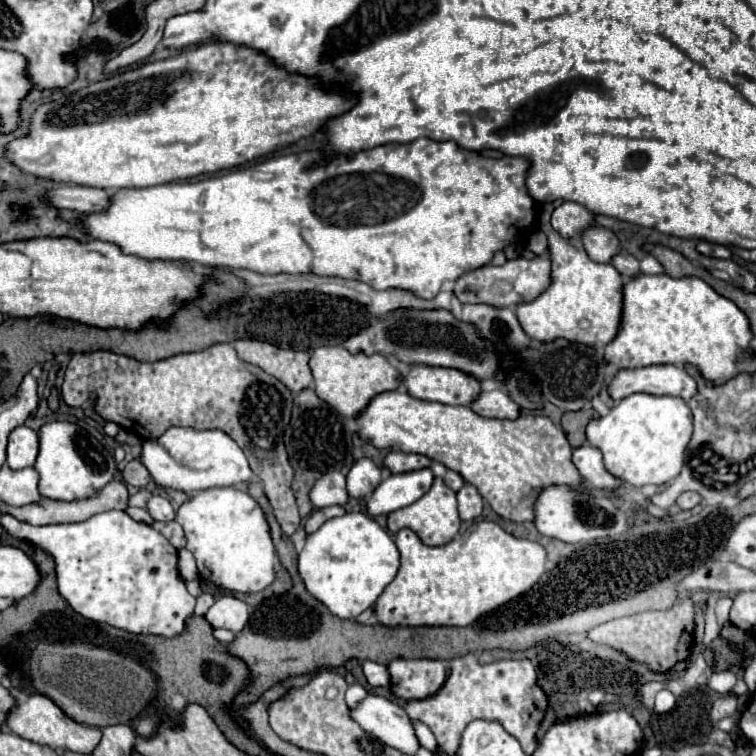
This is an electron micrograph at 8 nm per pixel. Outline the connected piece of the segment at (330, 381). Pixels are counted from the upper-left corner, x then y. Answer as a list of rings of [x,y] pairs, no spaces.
[[[320,346],[310,356],[310,370],[314,376],[314,390],[320,400],[338,408],[342,416],[354,418],[380,392],[396,390],[402,384],[402,374],[382,354],[350,354],[342,346]]]

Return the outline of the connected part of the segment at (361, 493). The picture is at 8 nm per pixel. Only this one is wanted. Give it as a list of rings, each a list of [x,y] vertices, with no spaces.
[[[360,458],[352,464],[346,476],[346,488],[352,498],[364,498],[380,484],[382,472],[370,458]]]

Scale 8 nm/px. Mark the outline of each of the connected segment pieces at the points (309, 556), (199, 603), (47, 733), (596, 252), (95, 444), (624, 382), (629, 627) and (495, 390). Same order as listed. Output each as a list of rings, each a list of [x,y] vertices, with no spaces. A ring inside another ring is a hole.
[[[348,512],[346,516],[324,522],[320,530],[316,530],[306,538],[306,546],[298,558],[298,570],[308,592],[338,618],[356,618],[358,614],[374,606],[382,590],[394,580],[398,566],[400,566],[400,552],[392,536],[376,520],[366,518],[366,514],[360,512]]]
[[[200,594],[198,598],[196,598],[196,614],[200,614],[200,616],[204,616],[206,614],[206,610],[212,606],[212,602],[214,602],[214,596],[212,594]]]
[[[30,694],[26,702],[18,702],[6,716],[4,722],[14,734],[36,742],[36,744],[46,744],[54,750],[58,748],[70,748],[72,752],[90,752],[94,750],[94,744],[98,744],[98,736],[102,736],[102,730],[96,726],[86,726],[80,724],[72,718],[68,718],[48,696],[44,694]]]
[[[596,224],[582,232],[582,242],[588,256],[598,262],[610,262],[610,256],[614,256],[614,252],[620,252],[620,244],[614,232]]]
[[[54,420],[40,428],[40,450],[34,464],[34,470],[38,472],[38,490],[44,498],[52,500],[82,500],[86,496],[94,496],[100,488],[104,488],[112,478],[116,470],[114,456],[84,428],[66,422],[66,420]]]
[[[660,364],[622,370],[608,384],[608,392],[616,402],[634,392],[646,392],[656,396],[682,396],[688,402],[692,396],[698,394],[698,384],[682,364]]]
[[[690,598],[674,604],[670,610],[660,612],[642,612],[634,616],[624,616],[618,620],[610,620],[600,624],[588,632],[588,638],[614,650],[624,652],[632,662],[646,664],[652,672],[666,674],[674,664],[688,660],[690,656],[690,642],[694,636],[694,606]]]
[[[486,380],[481,382],[481,391],[478,398],[470,404],[470,408],[484,416],[484,418],[508,418],[514,420],[520,416],[518,404],[508,396],[506,390],[502,390],[501,385]]]

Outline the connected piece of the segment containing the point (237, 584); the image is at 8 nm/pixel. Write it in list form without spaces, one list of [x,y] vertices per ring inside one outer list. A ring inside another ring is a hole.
[[[228,486],[200,490],[180,504],[180,508],[176,510],[176,522],[184,528],[186,548],[194,554],[202,580],[212,580],[216,586],[232,592],[260,592],[272,584],[276,550],[270,538],[270,526],[260,504],[248,492]]]

